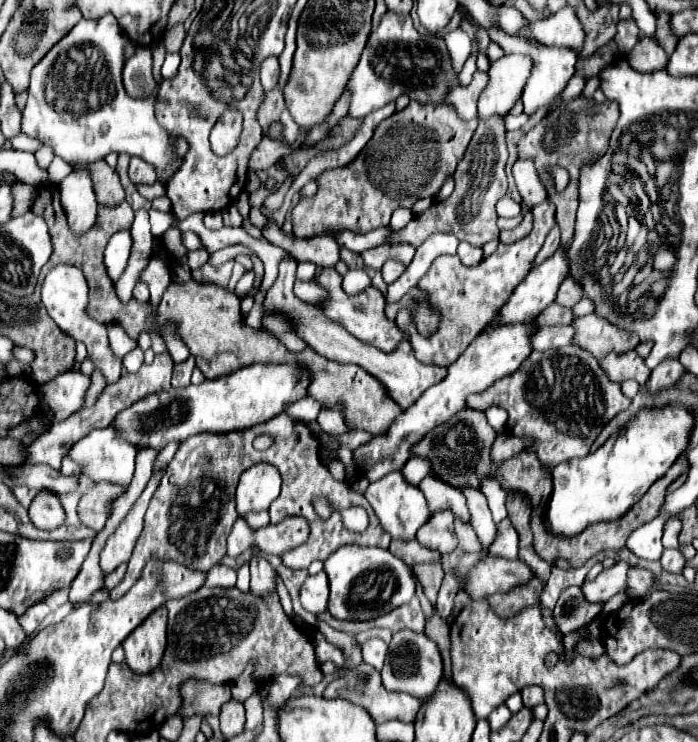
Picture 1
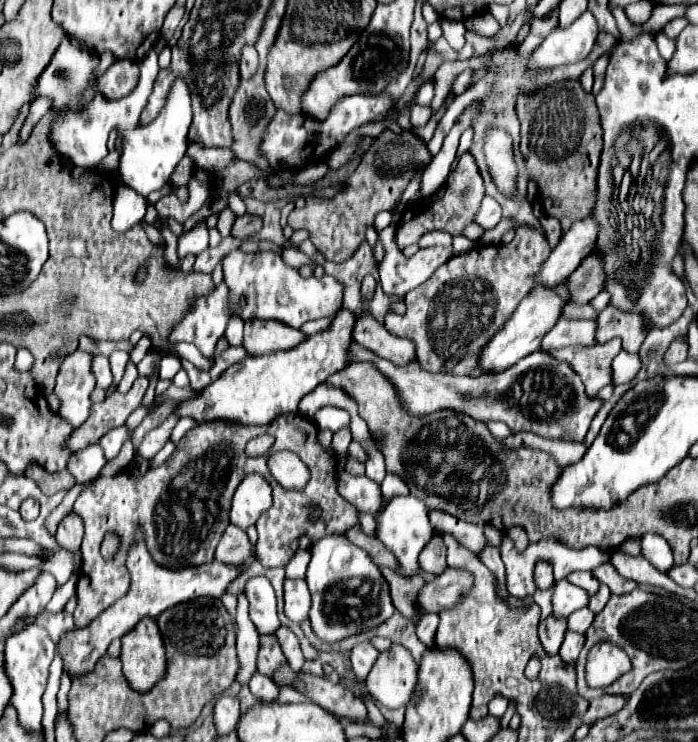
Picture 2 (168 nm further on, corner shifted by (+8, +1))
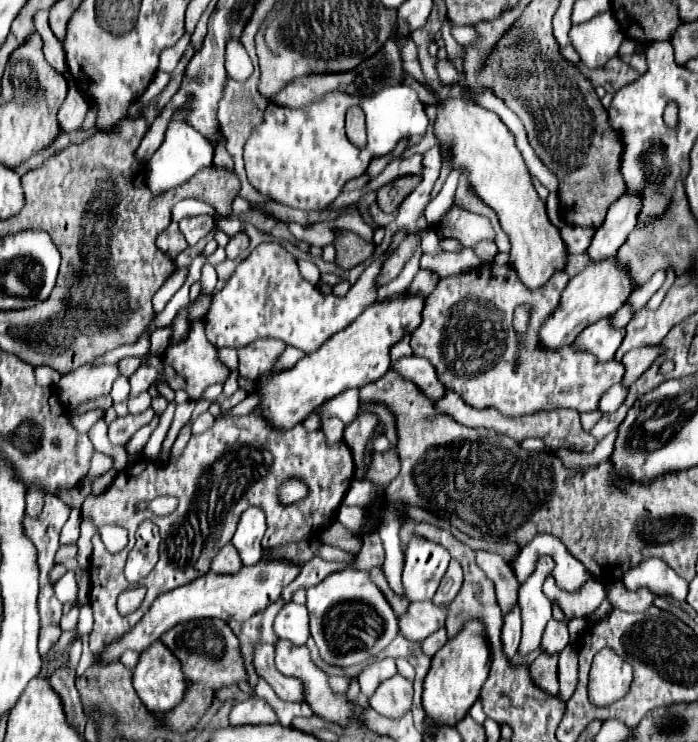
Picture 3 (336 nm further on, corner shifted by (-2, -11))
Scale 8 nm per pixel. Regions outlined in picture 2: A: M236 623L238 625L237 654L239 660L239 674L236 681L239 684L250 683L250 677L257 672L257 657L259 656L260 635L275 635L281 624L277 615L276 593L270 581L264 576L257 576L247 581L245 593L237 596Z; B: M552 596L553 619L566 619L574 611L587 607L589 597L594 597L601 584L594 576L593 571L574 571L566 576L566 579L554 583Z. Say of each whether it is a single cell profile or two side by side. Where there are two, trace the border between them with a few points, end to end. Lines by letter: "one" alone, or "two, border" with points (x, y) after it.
A: two, border (245, 593), (244, 595), (248, 601), (249, 618), (260, 634)
B: two, border (565, 579), (573, 585), (580, 587), (588, 597)

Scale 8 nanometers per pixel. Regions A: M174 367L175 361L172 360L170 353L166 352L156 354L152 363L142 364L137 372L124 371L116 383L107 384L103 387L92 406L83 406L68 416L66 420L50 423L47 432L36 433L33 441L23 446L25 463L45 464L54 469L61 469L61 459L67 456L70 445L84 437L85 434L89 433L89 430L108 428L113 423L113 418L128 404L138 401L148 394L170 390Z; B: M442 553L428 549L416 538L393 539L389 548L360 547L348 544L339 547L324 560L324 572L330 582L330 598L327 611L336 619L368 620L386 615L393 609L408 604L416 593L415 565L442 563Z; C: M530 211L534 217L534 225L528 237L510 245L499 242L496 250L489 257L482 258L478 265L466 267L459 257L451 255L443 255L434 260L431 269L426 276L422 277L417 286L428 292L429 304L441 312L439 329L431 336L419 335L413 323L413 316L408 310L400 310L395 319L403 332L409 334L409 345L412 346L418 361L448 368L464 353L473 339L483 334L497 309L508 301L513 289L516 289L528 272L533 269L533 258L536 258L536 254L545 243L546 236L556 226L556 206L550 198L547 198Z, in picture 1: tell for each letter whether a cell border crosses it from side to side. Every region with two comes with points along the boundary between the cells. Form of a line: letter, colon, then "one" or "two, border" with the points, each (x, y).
A: one
B: two, border (389, 548), (391, 552), (413, 567)
C: one

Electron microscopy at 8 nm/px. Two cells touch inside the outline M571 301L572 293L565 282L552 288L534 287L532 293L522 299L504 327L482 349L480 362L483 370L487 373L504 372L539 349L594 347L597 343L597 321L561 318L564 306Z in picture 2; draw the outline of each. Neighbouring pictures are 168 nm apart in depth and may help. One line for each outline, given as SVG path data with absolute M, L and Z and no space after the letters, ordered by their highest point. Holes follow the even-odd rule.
M565 282L552 288L534 287L532 293L522 299L512 316L504 323L504 327L482 349L480 362L483 370L487 373L504 372L519 360L541 349L544 336L552 331L561 318L564 306L571 301L572 293Z
M559 318L541 342L543 351L567 347L594 347L597 343L597 321Z

